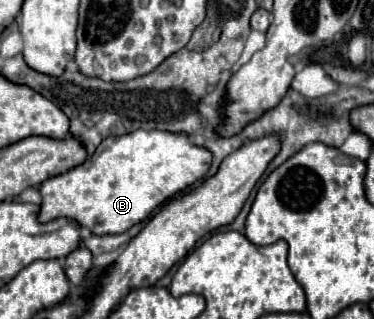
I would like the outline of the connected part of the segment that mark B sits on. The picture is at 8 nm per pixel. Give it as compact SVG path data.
M137 129L121 137L107 137L81 165L47 179L39 187L43 195L39 221L47 223L57 217L69 217L95 235L123 233L145 221L169 197L201 181L211 161L211 151L191 143L187 133Z

